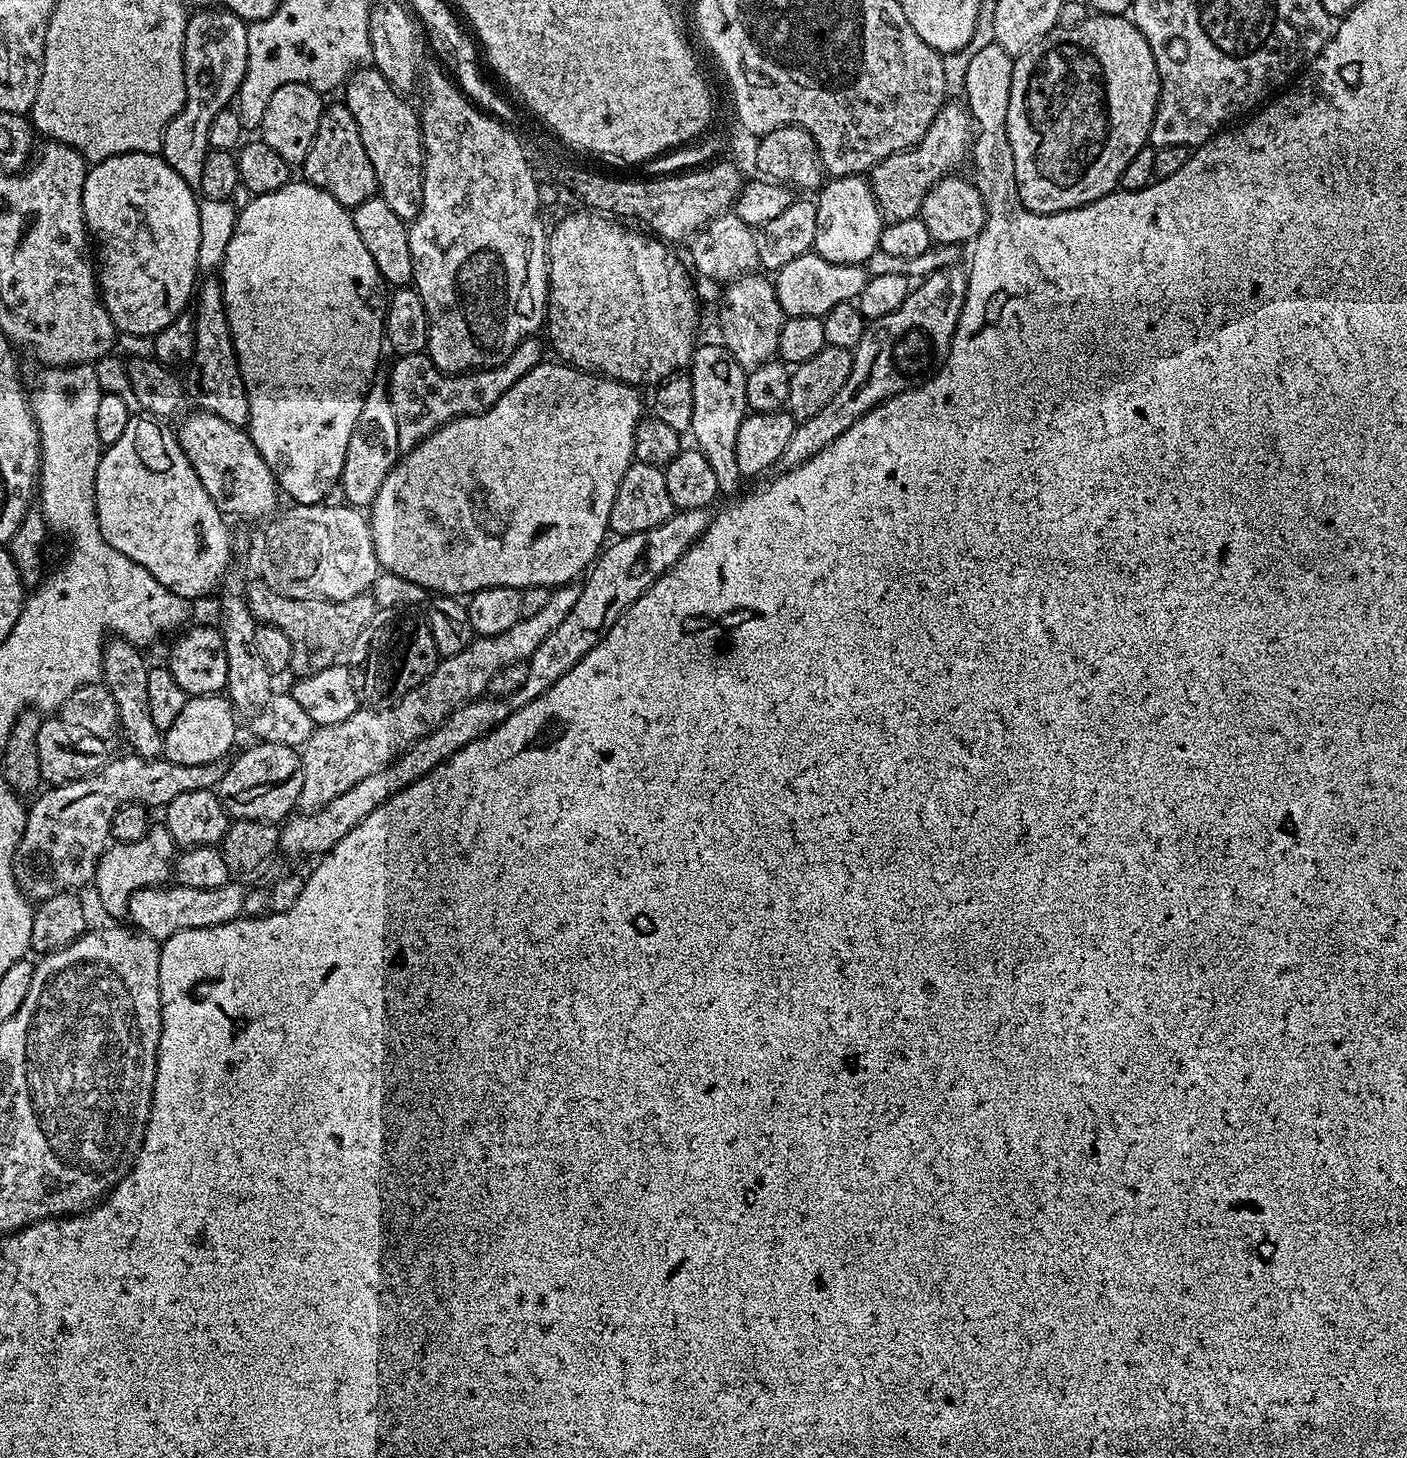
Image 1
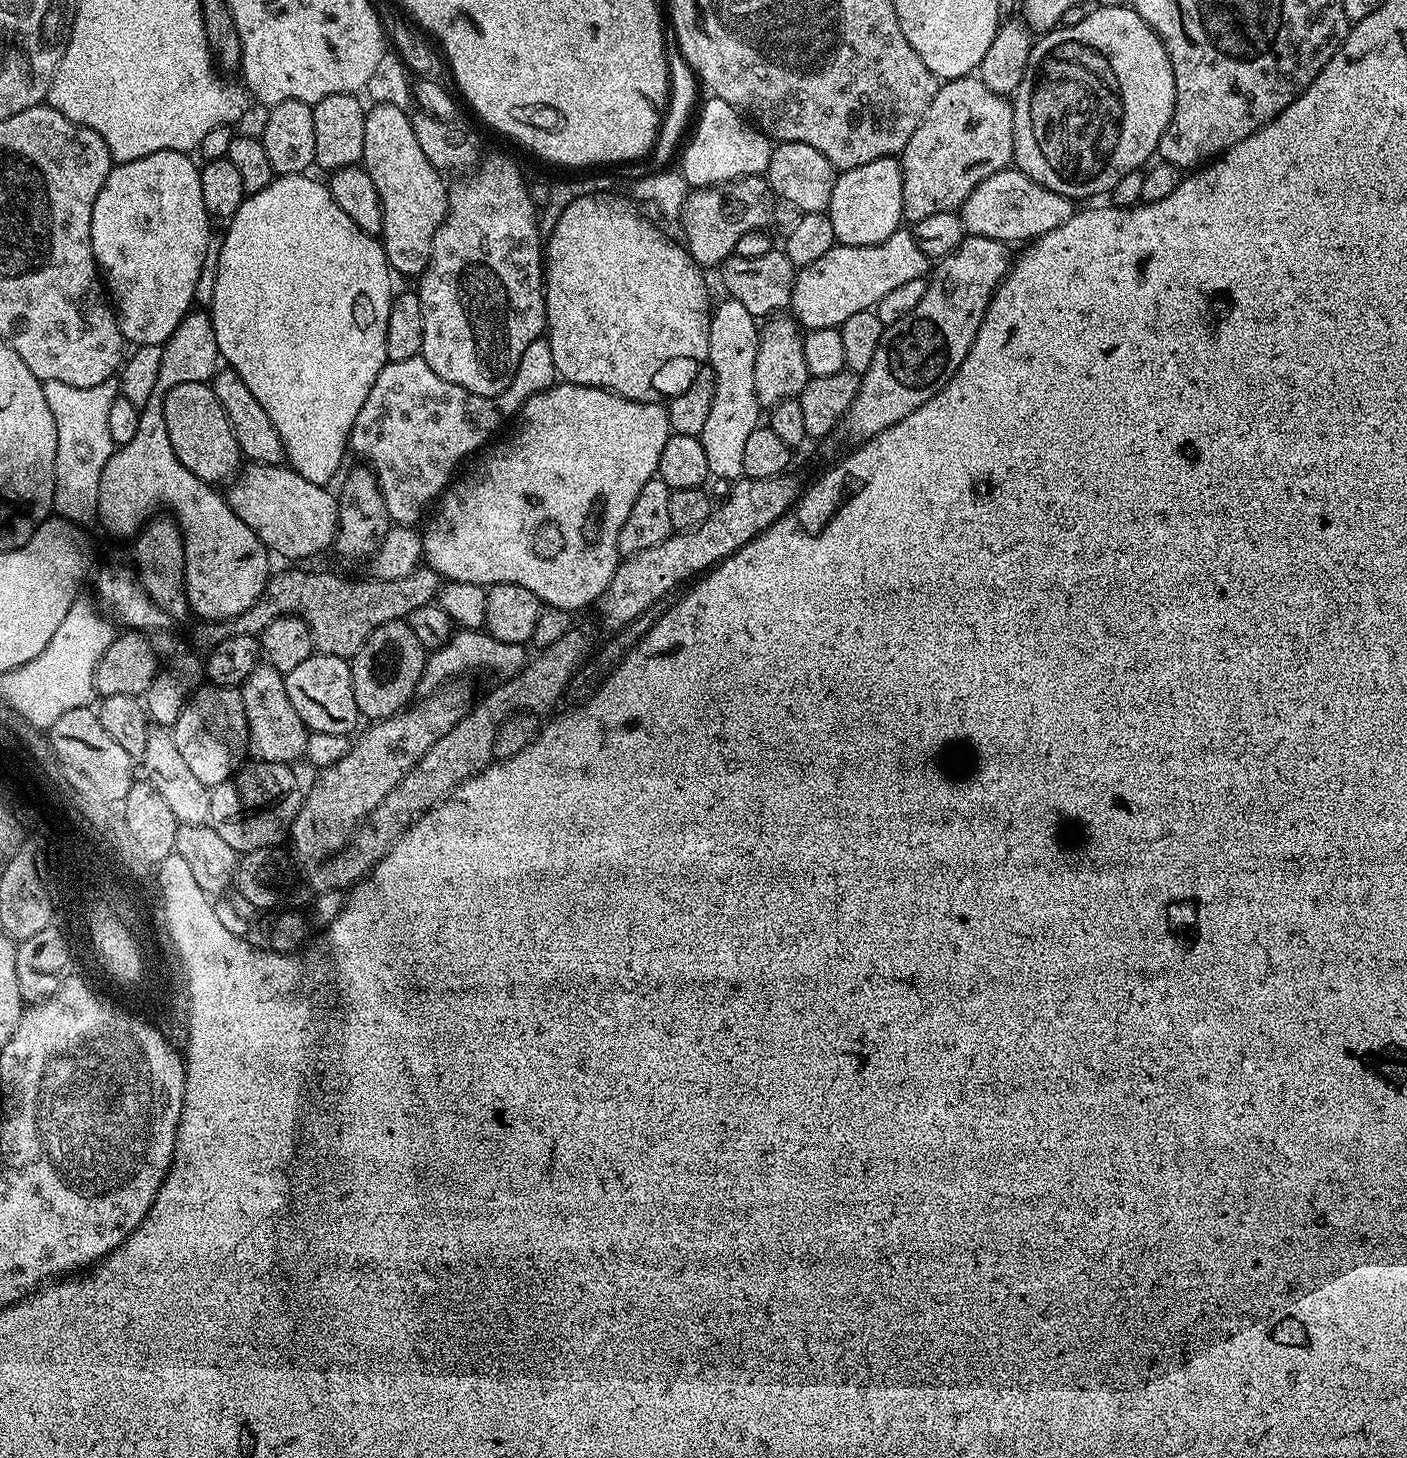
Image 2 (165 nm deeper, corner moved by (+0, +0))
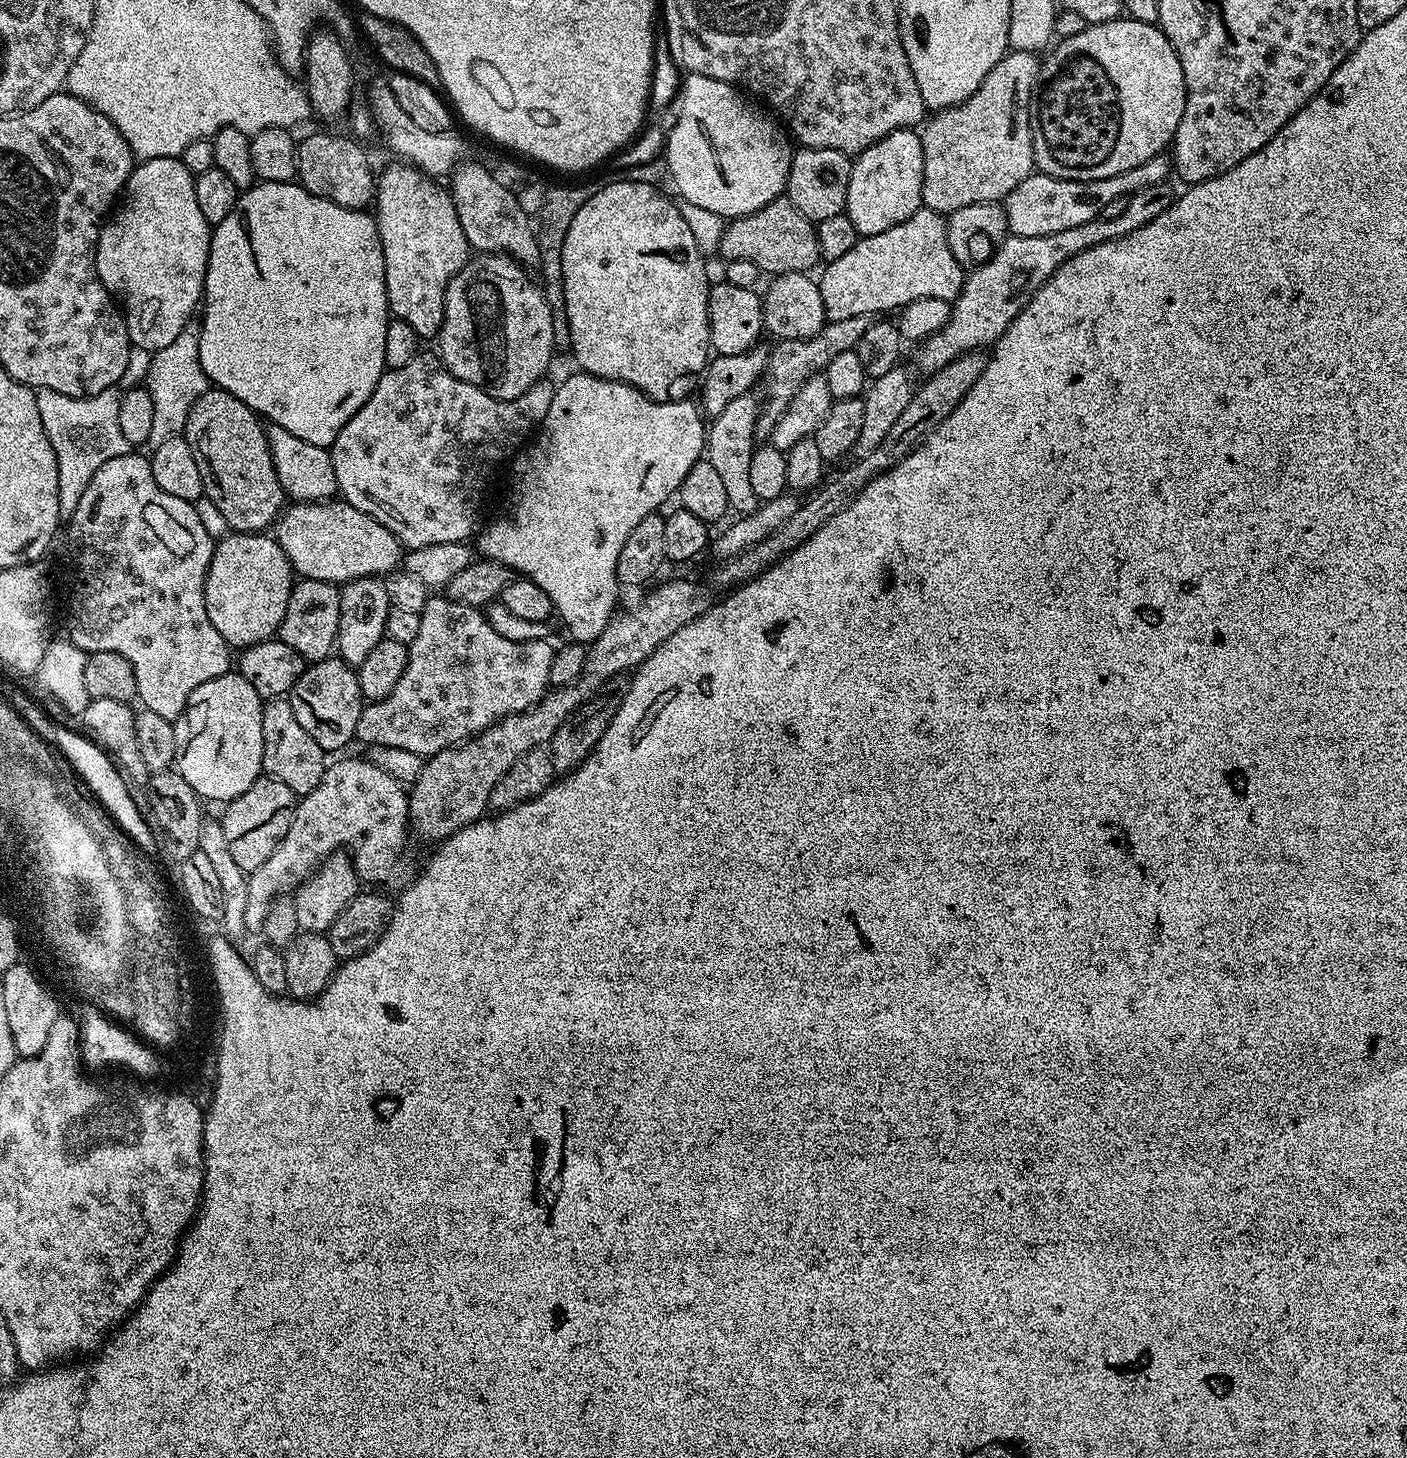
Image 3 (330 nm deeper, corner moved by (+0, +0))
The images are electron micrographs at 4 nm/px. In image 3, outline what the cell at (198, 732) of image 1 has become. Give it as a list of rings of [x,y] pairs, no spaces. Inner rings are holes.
[[[230,670],[224,676],[214,678],[210,682],[202,682],[202,686],[198,686],[198,690],[194,690],[194,694],[190,694],[190,698],[186,702],[186,706],[182,710],[180,717],[174,721],[174,746],[176,747],[176,756],[174,768],[180,773],[182,778],[186,778],[186,782],[190,782],[190,786],[196,791],[197,796],[208,800],[221,800],[227,802],[238,798],[242,794],[246,794],[246,790],[250,790],[250,786],[255,780],[261,779],[262,776],[262,710],[265,701],[261,700],[258,690],[254,690],[254,686],[250,686],[250,682],[246,682],[246,678],[240,676],[239,671]]]

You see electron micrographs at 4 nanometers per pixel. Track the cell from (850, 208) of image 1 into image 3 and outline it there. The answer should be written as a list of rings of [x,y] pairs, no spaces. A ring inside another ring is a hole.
[[[911,128],[894,130],[859,153],[852,165],[844,207],[850,222],[854,222],[856,233],[860,236],[882,234],[882,230],[890,230],[890,226],[898,226],[909,220],[924,202],[923,173],[920,132]]]

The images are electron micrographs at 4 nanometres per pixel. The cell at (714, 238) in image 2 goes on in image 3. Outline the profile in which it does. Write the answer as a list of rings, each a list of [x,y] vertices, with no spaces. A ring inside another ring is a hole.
[[[786,198],[770,202],[754,214],[735,217],[724,229],[719,255],[724,256],[725,261],[754,262],[764,274],[807,273],[812,270],[808,268],[821,263],[816,224],[806,219]]]

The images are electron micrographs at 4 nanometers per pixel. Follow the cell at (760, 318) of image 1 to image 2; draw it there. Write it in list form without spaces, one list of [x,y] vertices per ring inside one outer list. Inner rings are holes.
[[[776,314],[759,325],[754,362],[754,390],[761,409],[771,410],[778,402],[799,397],[810,379],[802,355],[804,332],[788,314]]]

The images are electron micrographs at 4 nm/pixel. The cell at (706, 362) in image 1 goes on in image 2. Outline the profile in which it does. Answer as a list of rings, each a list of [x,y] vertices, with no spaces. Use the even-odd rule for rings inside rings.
[[[728,302],[725,308],[717,307],[712,313],[712,321],[710,322],[710,346],[708,347],[708,358],[706,361],[707,367],[711,368],[714,378],[716,379],[716,385],[714,386],[714,402],[710,402],[710,414],[706,417],[706,426],[702,426],[702,434],[700,435],[700,441],[702,442],[702,450],[706,450],[706,466],[709,473],[713,477],[717,476],[720,480],[728,480],[727,482],[735,482],[744,476],[744,467],[742,462],[744,461],[746,442],[750,438],[750,434],[754,434],[754,430],[761,423],[762,409],[758,398],[756,397],[756,391],[754,390],[754,362],[756,361],[756,338],[758,335],[758,320],[757,317],[750,314],[750,310],[740,307],[735,302]]]

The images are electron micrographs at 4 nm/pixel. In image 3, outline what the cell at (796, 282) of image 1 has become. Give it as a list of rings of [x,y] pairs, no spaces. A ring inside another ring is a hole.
[[[921,206],[909,220],[898,226],[890,226],[890,230],[882,230],[882,234],[860,236],[856,245],[848,253],[842,254],[842,258],[827,261],[823,265],[824,273],[818,276],[825,317],[829,321],[855,315],[872,318],[877,314],[895,313],[918,298],[955,300],[964,288],[966,269],[950,252],[950,242],[946,242],[947,225],[948,221],[941,213]]]

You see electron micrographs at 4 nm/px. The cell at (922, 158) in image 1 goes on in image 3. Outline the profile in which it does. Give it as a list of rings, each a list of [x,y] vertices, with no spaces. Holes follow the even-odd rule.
[[[1009,51],[986,74],[982,86],[966,98],[966,102],[943,108],[923,125],[922,142],[922,198],[923,207],[941,214],[962,210],[962,206],[991,204],[1003,201],[1018,186],[1018,182],[1033,175],[1036,155],[1032,141],[1032,102],[1036,81],[1040,78],[1042,60],[1034,52]]]

